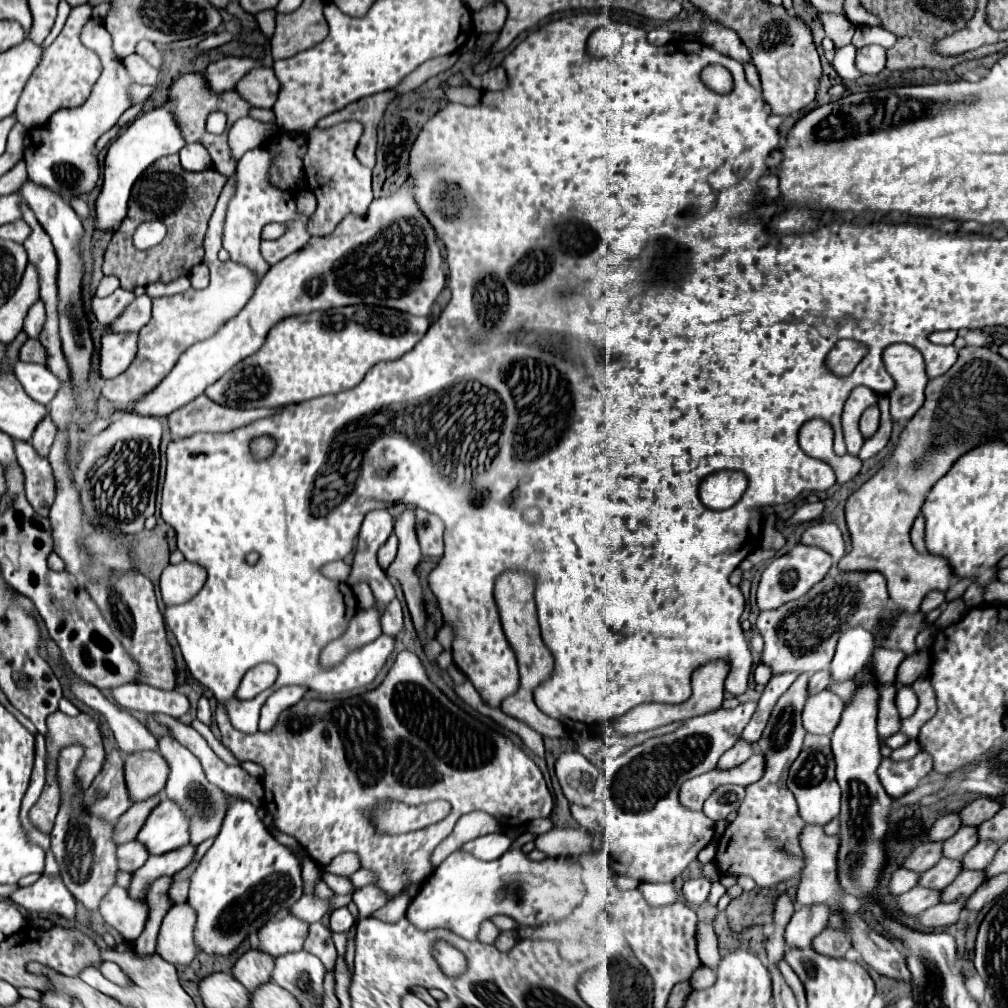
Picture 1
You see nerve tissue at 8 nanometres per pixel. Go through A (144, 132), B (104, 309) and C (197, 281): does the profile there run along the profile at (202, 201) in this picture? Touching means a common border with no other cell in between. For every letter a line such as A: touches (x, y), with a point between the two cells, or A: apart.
A: touches (135, 182)
B: touches (125, 289)
C: touches (193, 266)

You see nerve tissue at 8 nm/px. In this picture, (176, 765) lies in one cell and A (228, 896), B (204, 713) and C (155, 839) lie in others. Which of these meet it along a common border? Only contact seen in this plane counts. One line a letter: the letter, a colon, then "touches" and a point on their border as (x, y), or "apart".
A: touches (224, 817)
B: apart
C: touches (181, 811)

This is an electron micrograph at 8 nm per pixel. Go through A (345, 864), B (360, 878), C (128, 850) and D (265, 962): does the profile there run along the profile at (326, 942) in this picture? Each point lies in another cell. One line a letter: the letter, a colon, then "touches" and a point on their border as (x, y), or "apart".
A: apart
B: apart
C: apart
D: apart

